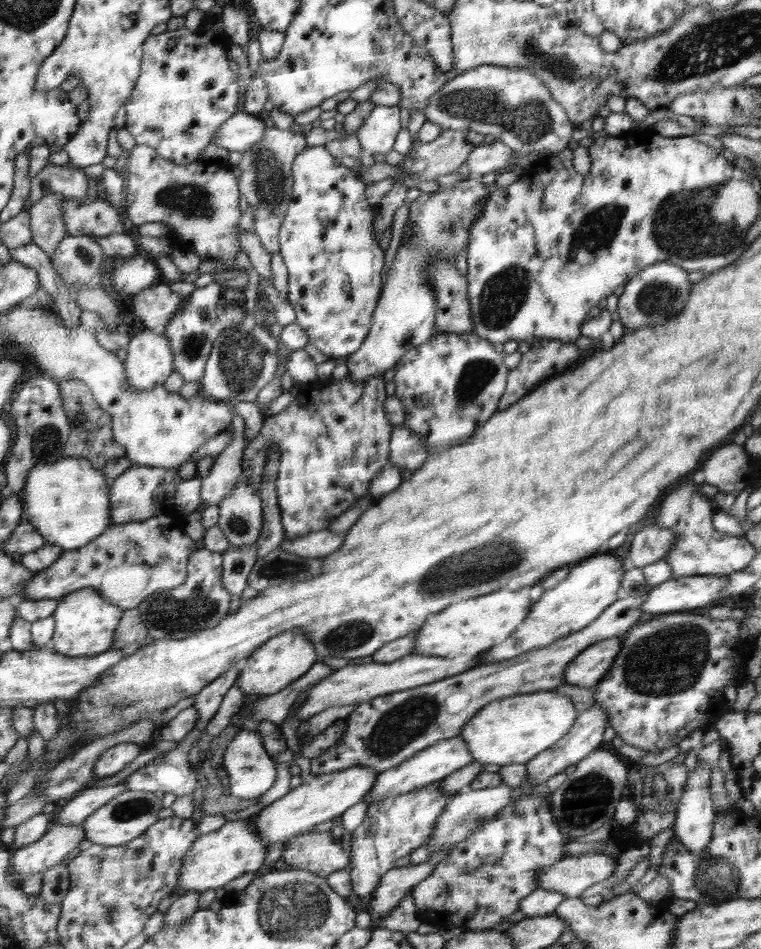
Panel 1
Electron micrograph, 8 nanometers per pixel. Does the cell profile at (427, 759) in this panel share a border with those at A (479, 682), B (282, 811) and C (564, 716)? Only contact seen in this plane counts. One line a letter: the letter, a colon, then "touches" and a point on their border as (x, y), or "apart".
A: touches (418, 752)
B: touches (372, 787)
C: touches (467, 746)

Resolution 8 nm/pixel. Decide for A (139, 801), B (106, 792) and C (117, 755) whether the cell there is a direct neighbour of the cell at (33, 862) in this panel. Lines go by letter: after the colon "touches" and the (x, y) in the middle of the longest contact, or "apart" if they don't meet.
A: touches (85, 830)
B: touches (66, 824)
C: apart

